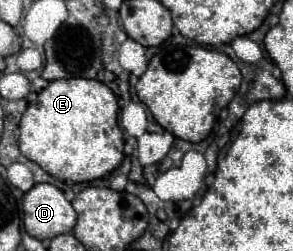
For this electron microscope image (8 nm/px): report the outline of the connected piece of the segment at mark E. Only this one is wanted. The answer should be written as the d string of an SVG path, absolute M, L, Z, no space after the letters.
M83 77L51 81L39 93L37 101L31 103L23 113L19 123L18 147L29 161L35 161L41 169L57 179L71 179L75 183L95 181L115 171L124 159L123 135L117 125L118 111L118 99L105 83Z

